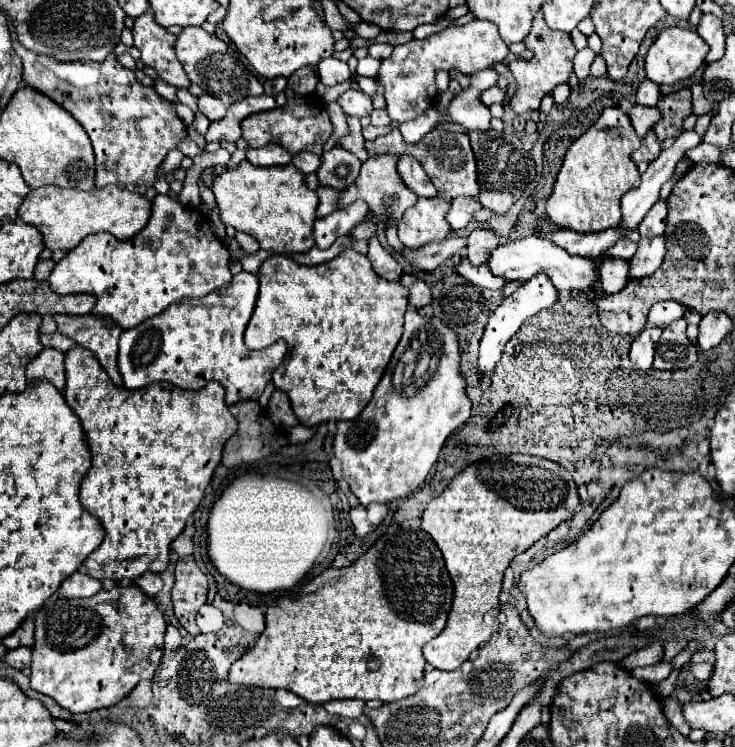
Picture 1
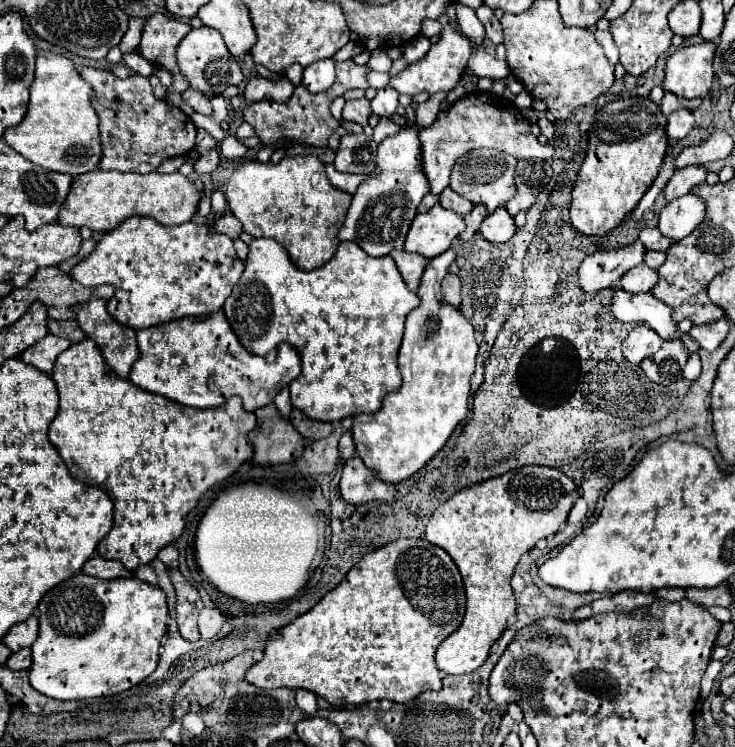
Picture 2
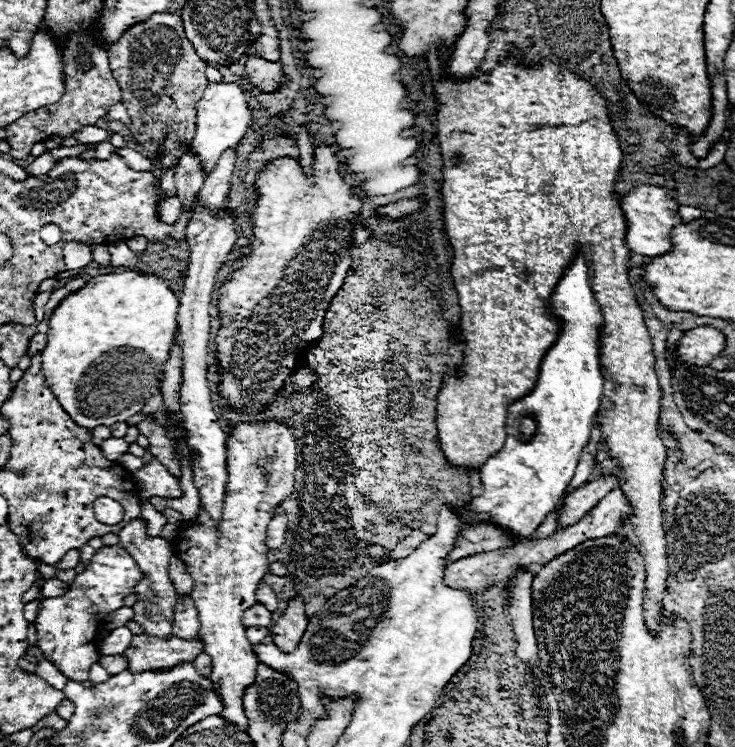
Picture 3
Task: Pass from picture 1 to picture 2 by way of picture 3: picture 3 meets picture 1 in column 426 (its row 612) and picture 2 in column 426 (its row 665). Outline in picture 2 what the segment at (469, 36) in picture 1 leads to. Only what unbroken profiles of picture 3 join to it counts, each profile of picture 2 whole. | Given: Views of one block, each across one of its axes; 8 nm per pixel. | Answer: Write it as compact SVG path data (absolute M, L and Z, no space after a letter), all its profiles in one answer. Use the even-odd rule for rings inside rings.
M456 18L456 26L446 24L440 32L440 40L430 46L428 54L422 60L418 60L418 62L410 64L408 68L404 68L400 74L396 74L390 80L390 88L394 88L398 94L408 94L408 96L416 96L420 92L428 92L428 94L448 92L462 78L462 74L466 70L466 64L468 64L468 58L470 58L470 52L472 52L470 40L460 32L458 18Z

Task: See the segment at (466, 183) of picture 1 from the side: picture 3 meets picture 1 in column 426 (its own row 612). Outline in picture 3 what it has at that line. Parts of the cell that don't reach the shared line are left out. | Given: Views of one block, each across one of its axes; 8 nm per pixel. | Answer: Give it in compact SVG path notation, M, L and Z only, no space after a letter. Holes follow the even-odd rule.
M132 520L124 530L118 534L120 546L128 548L130 556L136 560L140 572L144 572L144 580L136 586L136 604L132 606L134 610L134 622L144 628L144 634L148 636L160 636L162 640L168 640L172 636L172 620L174 620L174 608L178 606L180 594L176 592L172 580L170 580L170 558L174 556L170 552L170 542L164 538L146 538L146 524Z

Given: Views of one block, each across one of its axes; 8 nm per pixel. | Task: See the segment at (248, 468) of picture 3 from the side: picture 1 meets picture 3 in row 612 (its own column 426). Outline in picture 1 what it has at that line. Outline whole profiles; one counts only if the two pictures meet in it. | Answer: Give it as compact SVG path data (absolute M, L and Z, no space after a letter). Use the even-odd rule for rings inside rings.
M418 198L418 202L404 212L398 222L398 238L404 246L416 248L420 244L428 244L432 240L444 240L450 232L446 222L446 212L450 210L450 202L436 198Z

